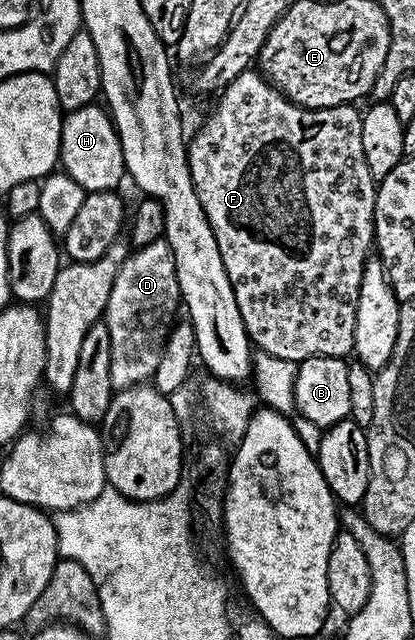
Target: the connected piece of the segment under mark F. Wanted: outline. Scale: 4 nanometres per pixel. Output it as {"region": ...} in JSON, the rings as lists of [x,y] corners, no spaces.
{"region":[[[257,69],[239,73],[216,98],[217,104],[214,105],[213,112],[188,140],[189,172],[195,193],[199,197],[199,205],[203,205],[203,213],[207,213],[207,221],[215,233],[215,241],[223,257],[223,269],[227,269],[231,289],[235,289],[235,305],[239,305],[239,317],[243,317],[250,344],[256,350],[266,351],[296,364],[302,363],[307,357],[339,359],[348,356],[355,341],[355,309],[359,305],[359,285],[363,281],[363,269],[366,261],[371,258],[371,248],[375,243],[373,214],[377,183],[371,169],[367,169],[367,157],[363,157],[362,112],[356,111],[358,108],[348,103],[338,107],[301,107],[290,101],[282,91],[278,91]]]}

